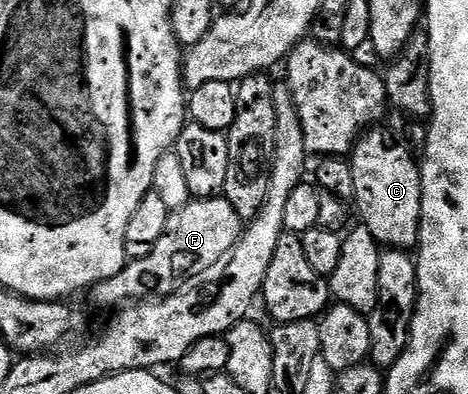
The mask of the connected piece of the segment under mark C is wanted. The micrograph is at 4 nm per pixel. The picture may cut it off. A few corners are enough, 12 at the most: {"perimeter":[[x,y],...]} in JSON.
{"perimeter":[[383,127],[349,154],[353,209],[380,246],[414,250],[420,162]]}

